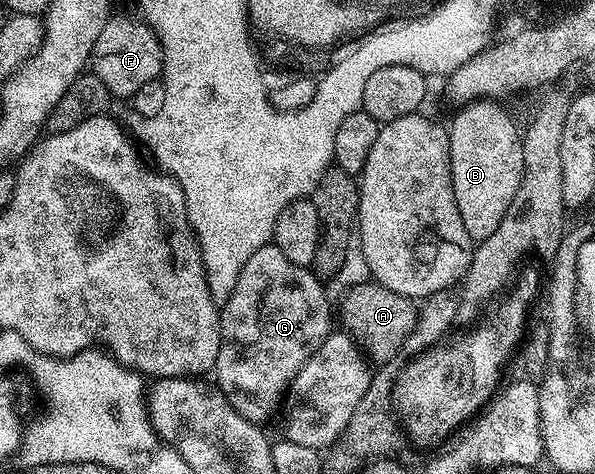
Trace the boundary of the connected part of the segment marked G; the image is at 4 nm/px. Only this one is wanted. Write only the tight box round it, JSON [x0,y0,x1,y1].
[213,244,332,424]

